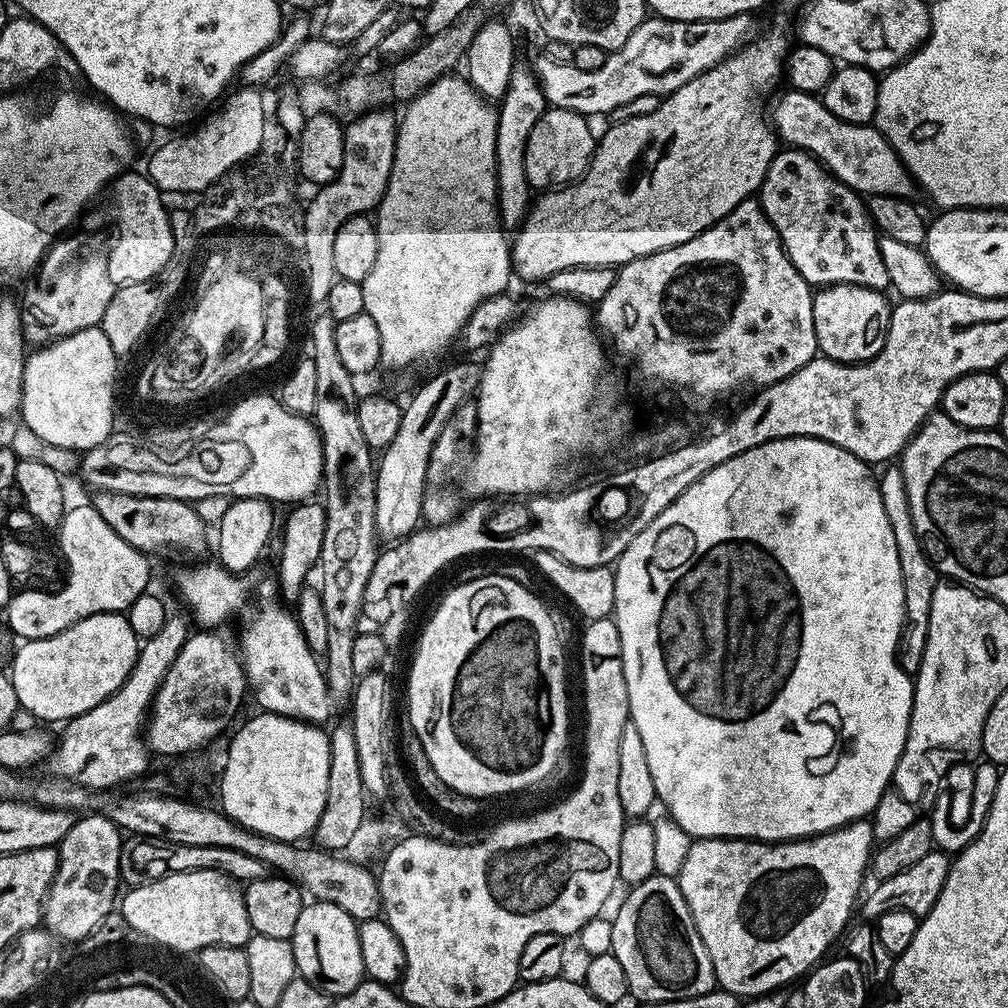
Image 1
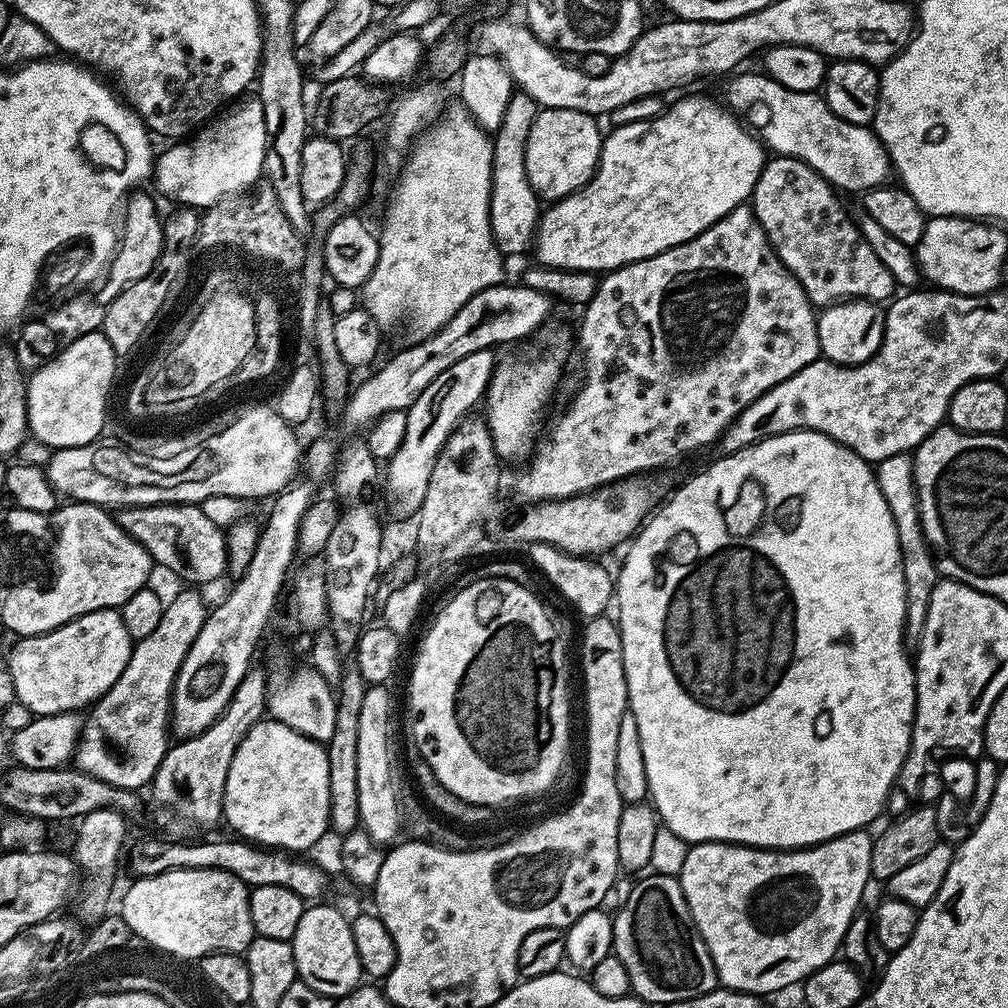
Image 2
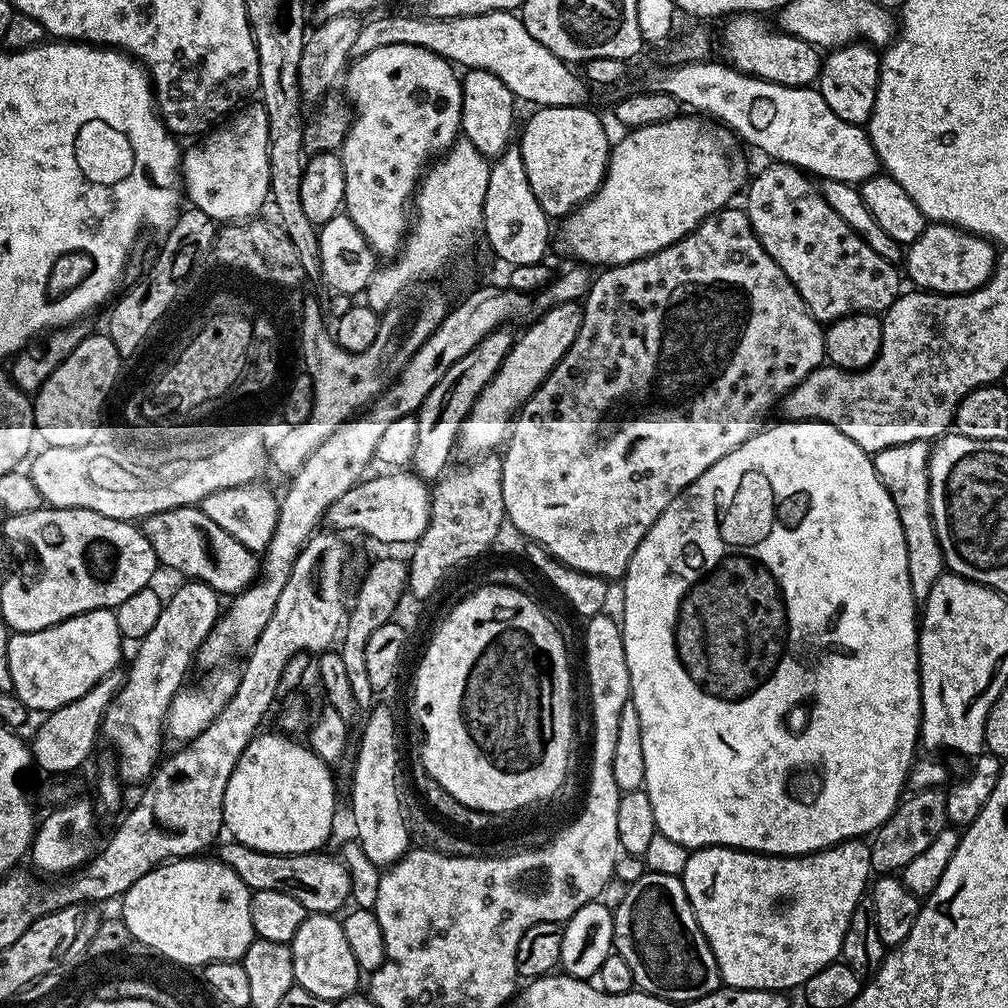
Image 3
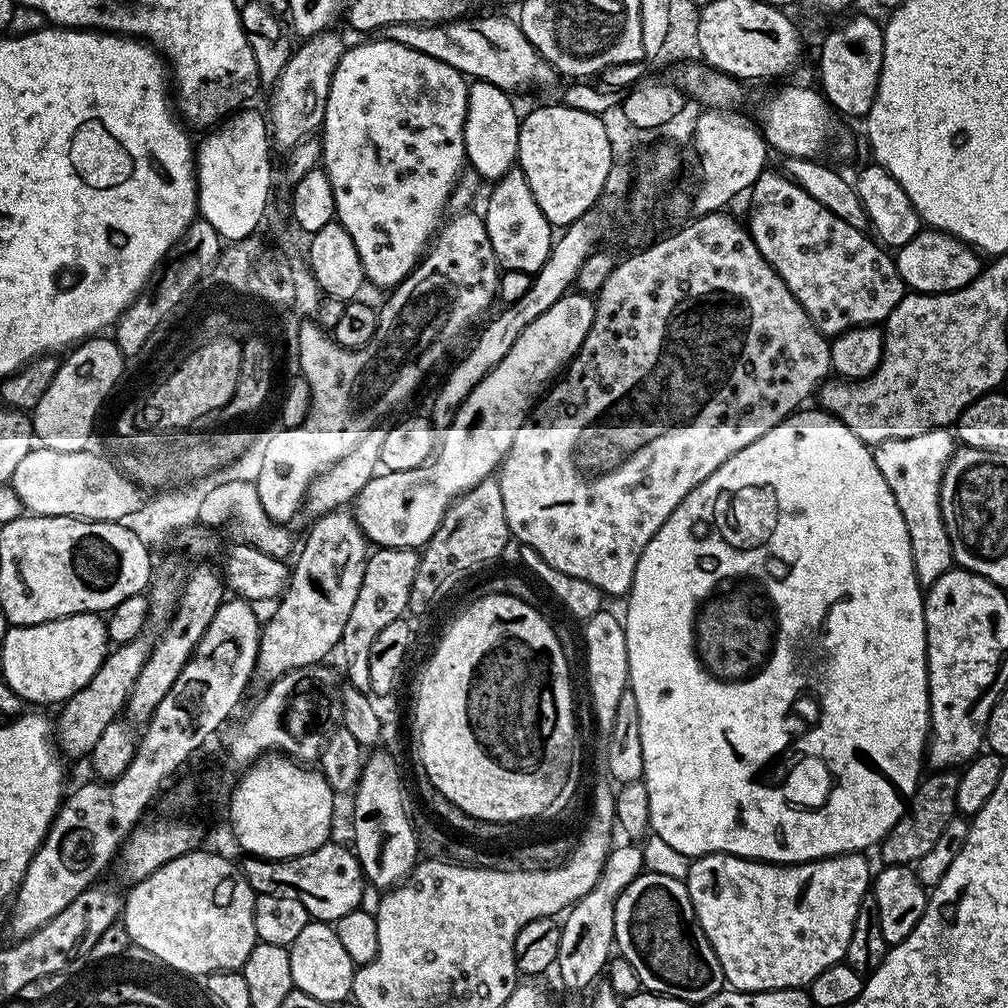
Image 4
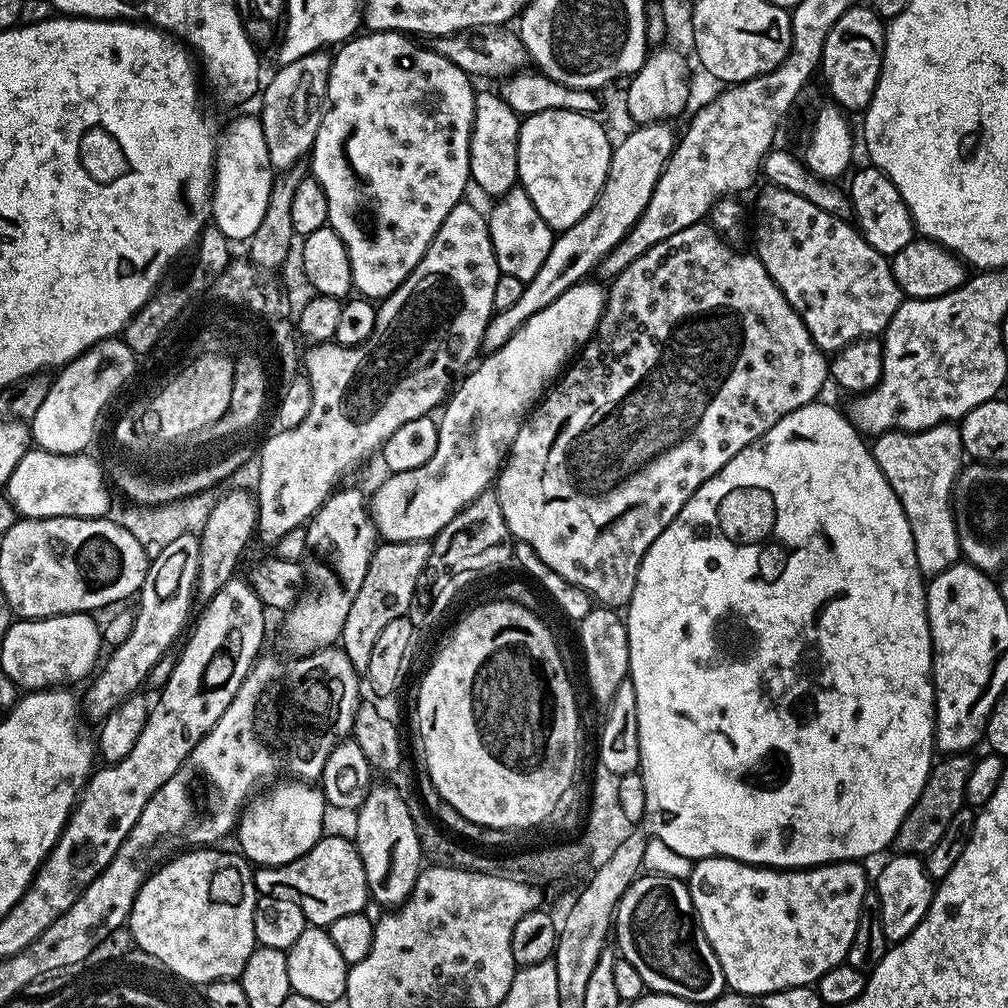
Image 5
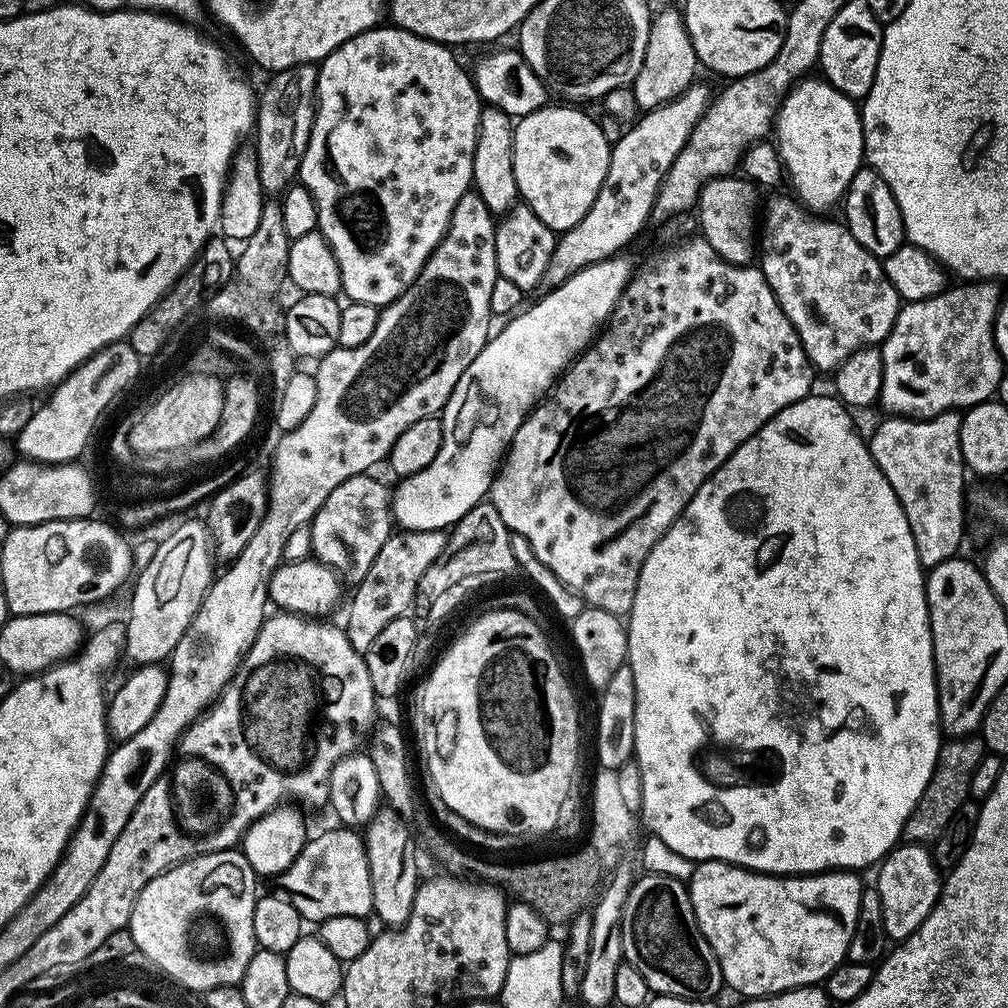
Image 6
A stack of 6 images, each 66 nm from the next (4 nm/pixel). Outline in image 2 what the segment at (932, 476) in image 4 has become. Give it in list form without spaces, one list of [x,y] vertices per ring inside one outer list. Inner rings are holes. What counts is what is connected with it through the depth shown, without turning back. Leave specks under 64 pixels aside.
[[[894,454],[879,461],[874,471],[878,486],[882,490],[882,498],[886,498],[886,506],[890,506],[890,514],[898,530],[898,546],[902,550],[902,578],[906,582],[906,636],[909,641],[916,642],[919,641],[924,629],[926,610],[930,606],[930,594],[934,594],[934,586],[938,579],[938,565],[932,549],[928,546],[920,521],[920,495],[916,493],[912,456]]]

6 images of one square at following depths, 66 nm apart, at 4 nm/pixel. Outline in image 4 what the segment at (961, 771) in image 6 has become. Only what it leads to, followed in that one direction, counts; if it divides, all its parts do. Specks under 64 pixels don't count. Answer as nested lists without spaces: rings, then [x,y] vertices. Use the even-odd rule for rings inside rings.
[[[936,770],[931,774],[933,776],[925,775],[921,779],[916,793],[912,795],[907,808],[904,809],[902,818],[898,818],[898,822],[894,822],[892,829],[880,841],[878,853],[880,852],[885,865],[915,865],[916,861],[922,858],[922,854],[928,853],[934,847],[934,842],[938,842],[942,830],[946,830],[946,826],[950,826],[950,822],[958,815],[956,795],[960,782],[959,775],[952,770]]]

